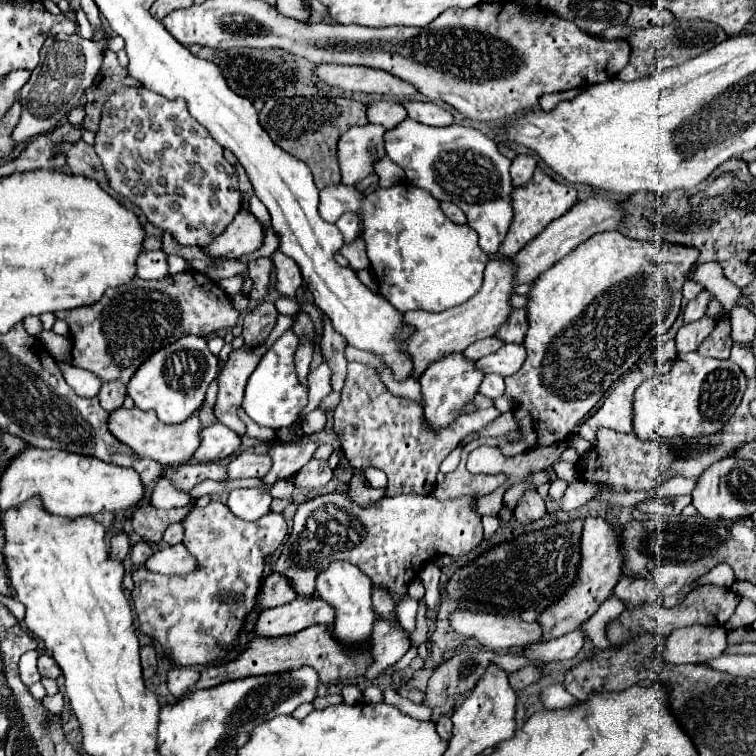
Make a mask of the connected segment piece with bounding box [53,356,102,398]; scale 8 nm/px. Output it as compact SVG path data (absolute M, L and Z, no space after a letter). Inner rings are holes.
M54 356L53 358L56 360L60 370L62 370L67 384L76 392L76 394L84 398L97 396L102 386L102 382L95 374L75 366L69 366Z

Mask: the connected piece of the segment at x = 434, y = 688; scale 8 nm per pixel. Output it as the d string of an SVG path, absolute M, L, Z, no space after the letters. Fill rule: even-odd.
M464 650L464 652L456 654L456 656L452 656L448 662L438 666L438 670L432 674L432 678L428 682L428 690L426 690L426 700L424 702L428 706L440 706L452 694L470 692L476 686L476 682L484 676L484 672L486 672L486 668L490 664L496 664L496 666L500 666L500 668L504 668L504 670L508 670L510 673L518 670L518 668L522 668L522 666L534 665L538 668L543 666L536 660L528 660L524 656L520 656L520 654L498 654L498 652L492 652L492 650L478 650L478 652Z

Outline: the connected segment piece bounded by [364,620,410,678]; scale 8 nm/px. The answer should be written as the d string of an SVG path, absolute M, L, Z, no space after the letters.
M382 620L374 622L374 664L366 670L366 678L376 678L382 670L396 664L410 648L410 642L404 636L402 628L392 628Z

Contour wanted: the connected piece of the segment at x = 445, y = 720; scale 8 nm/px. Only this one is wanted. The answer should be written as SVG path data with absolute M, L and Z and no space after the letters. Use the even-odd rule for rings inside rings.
M440 716L436 720L436 730L438 734L444 738L444 740L450 740L452 738L452 720L448 716Z

